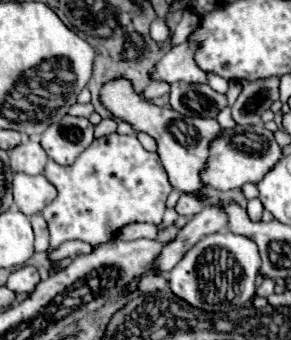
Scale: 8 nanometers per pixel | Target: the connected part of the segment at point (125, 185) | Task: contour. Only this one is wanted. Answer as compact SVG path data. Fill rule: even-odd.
M116 132L94 140L76 158L72 166L60 166L54 160L48 160L44 168L44 176L58 190L58 196L42 210L42 216L48 222L48 230L50 230L50 248L58 248L58 244L66 240L84 240L92 246L100 246L112 240L124 224L130 224L130 222L160 224L162 214L166 210L166 198L172 190L168 174L158 154L144 150L136 136L120 136Z

